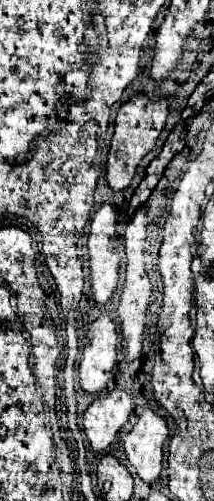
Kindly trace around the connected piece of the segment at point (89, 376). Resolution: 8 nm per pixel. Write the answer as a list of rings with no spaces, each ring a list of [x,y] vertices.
[[[101,313],[89,327],[79,363],[79,385],[85,393],[99,393],[105,389],[117,361],[117,343],[119,333],[113,319]]]

